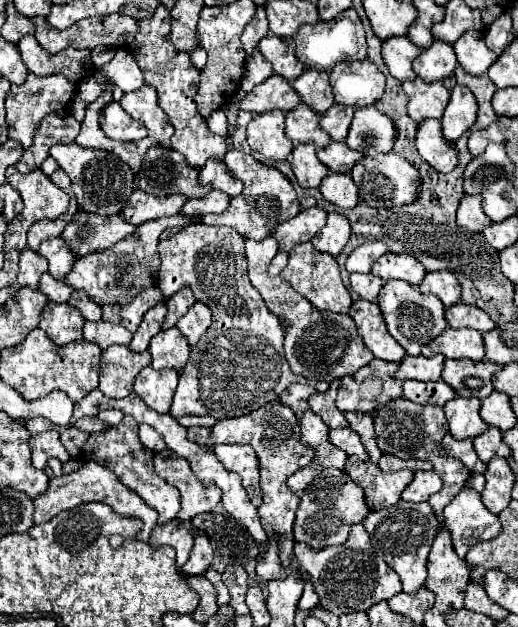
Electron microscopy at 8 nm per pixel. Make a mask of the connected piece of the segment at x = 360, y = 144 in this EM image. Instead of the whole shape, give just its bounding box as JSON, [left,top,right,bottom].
[346,106,396,156]

